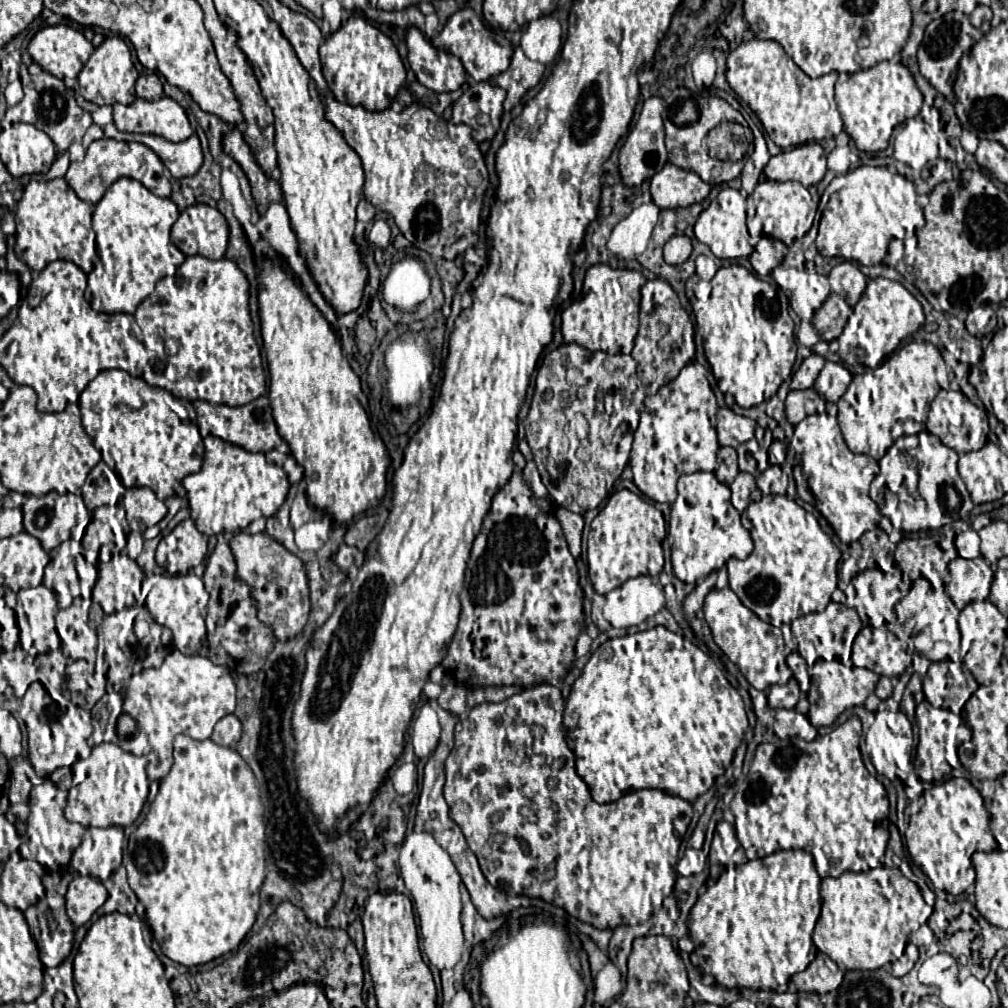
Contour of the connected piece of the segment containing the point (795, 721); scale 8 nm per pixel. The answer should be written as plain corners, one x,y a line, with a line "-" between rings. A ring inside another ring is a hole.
777,710
775,714
775,734
779,738
803,738
813,740
817,736
817,728
807,720
807,716
799,714
797,710

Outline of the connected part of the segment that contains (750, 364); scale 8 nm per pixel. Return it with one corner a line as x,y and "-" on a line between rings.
731,264
719,268
713,280
705,282
693,276
687,280
687,298
691,300
691,308
695,314
695,322
703,332
703,346
707,362
711,364
711,372
717,378
717,386
723,394
733,394
735,402
741,408
751,408
765,402
773,396
783,380
791,376
795,364
795,334
793,334
793,320
785,302
779,300
777,290
771,288
767,282
759,280
753,272
739,264

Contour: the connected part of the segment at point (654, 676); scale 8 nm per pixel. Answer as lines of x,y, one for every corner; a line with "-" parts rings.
655,626
651,630
645,632
637,632
637,634
627,634
627,636
619,636
619,638
611,638
607,642
603,642
593,656
589,658
589,662
585,664
583,674
577,678
577,682
573,684
573,690
565,702
563,712
563,725
567,729
567,740
569,746
575,754
575,768
577,774
585,780
585,784
591,790
591,796
595,802
605,804
605,802
615,802
619,800
623,794
633,792
633,790
641,790
641,788
657,788
663,790
671,796
679,796
687,802
695,802
699,796
703,796
713,784
715,778
719,774
715,756
717,750
727,742
727,740
743,740
743,734
747,730
747,712
743,706
743,698
739,696
739,692
727,682
723,670
711,660
711,656
707,656
703,650
699,650
695,644
695,635
691,629
691,634
683,634
683,628
679,632
671,632
665,626

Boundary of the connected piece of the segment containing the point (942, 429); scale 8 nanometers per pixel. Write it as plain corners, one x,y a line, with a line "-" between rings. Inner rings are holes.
941,390
935,396
935,400
931,402
925,429
931,434
939,436
945,446
953,448
959,454
983,448
985,442
988,441
990,431
987,412
977,408
975,404
971,404
963,392
953,392
953,390

